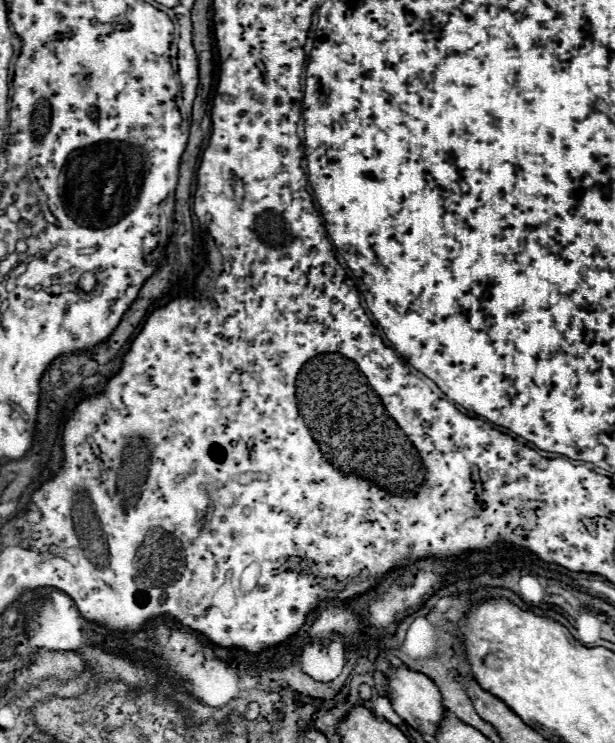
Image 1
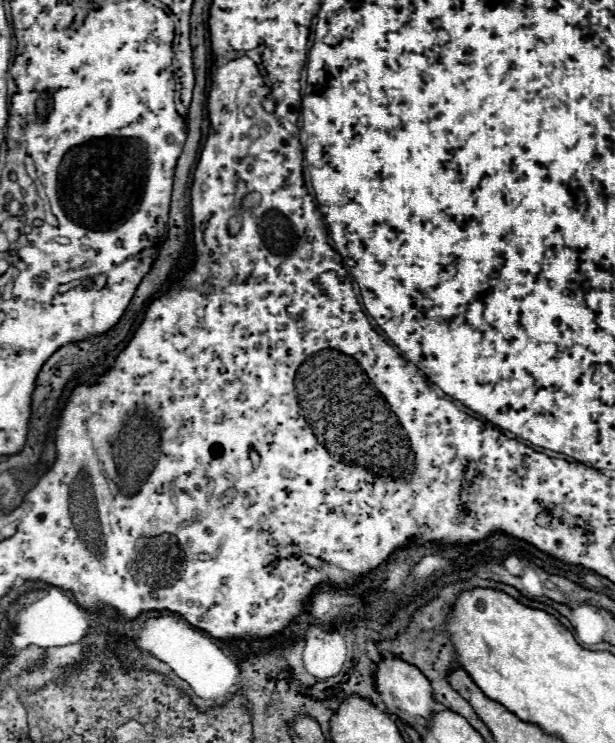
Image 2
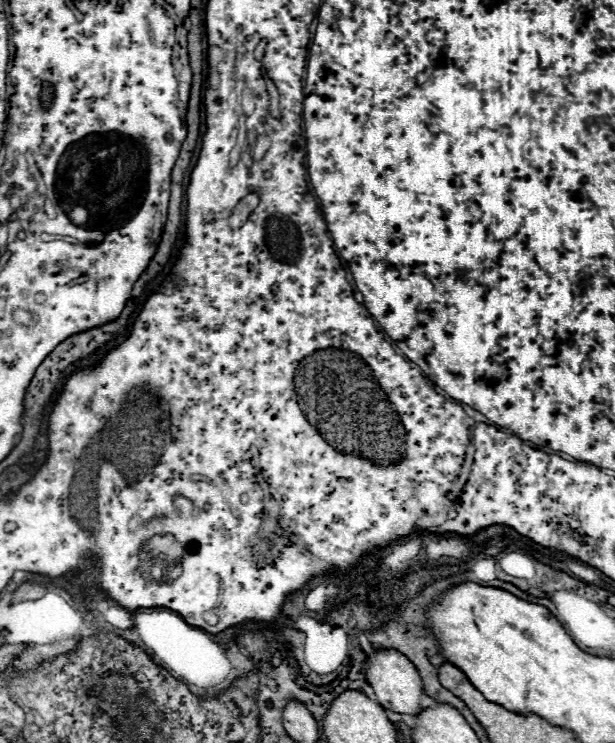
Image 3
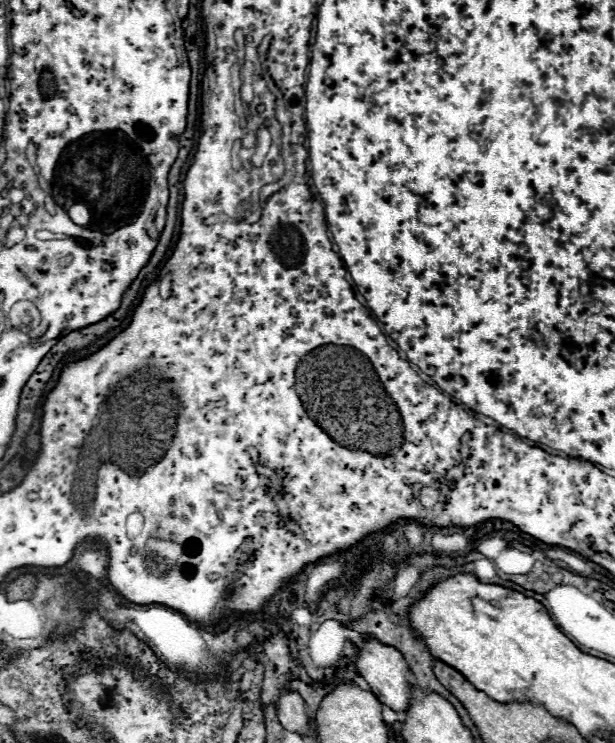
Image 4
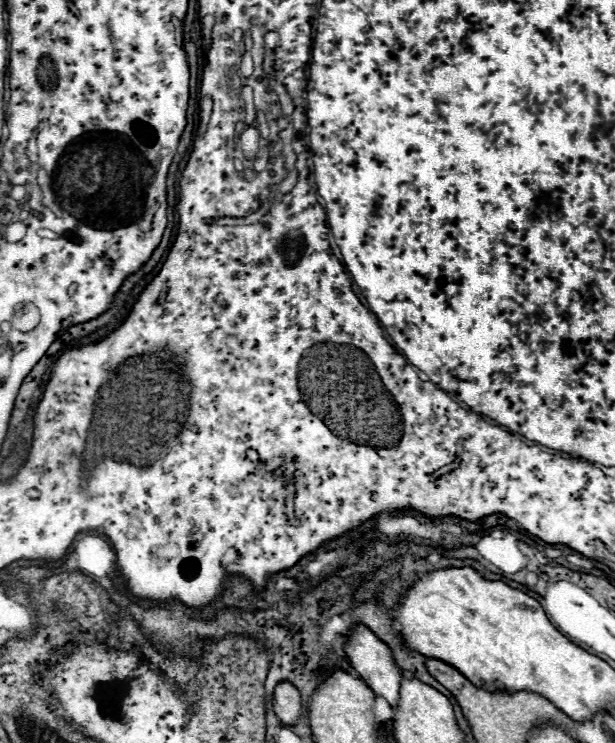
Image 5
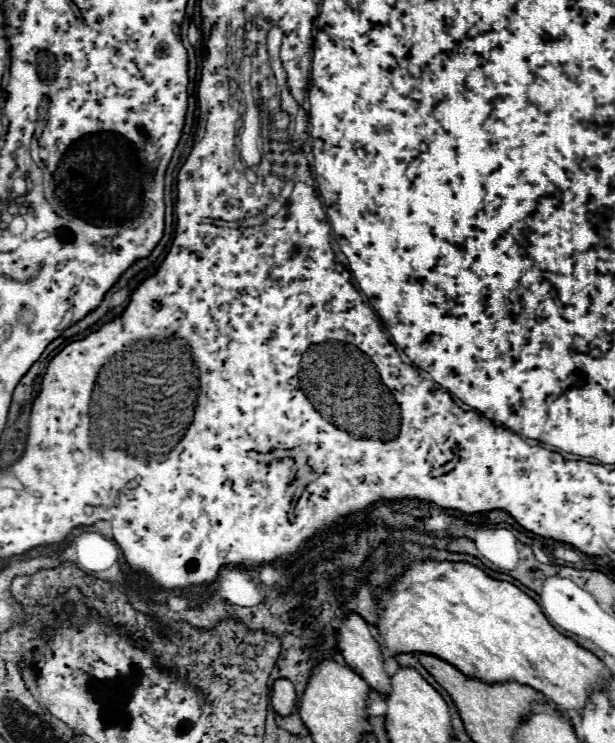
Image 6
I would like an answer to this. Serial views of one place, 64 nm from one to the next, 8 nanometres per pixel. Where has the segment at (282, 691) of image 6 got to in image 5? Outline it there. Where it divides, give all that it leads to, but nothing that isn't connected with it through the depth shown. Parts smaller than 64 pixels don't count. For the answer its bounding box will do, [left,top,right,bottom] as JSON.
[274,682,304,726]

